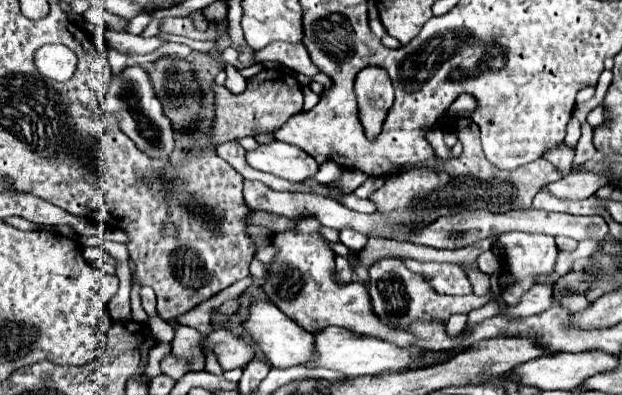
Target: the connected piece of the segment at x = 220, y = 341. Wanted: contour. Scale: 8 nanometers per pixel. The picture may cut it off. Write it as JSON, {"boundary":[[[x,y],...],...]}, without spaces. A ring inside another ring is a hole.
{"boundary":[[[218,329],[214,333],[204,335],[204,341],[200,347],[204,353],[214,353],[222,369],[240,367],[252,357],[250,345],[240,335],[226,329]]]}

